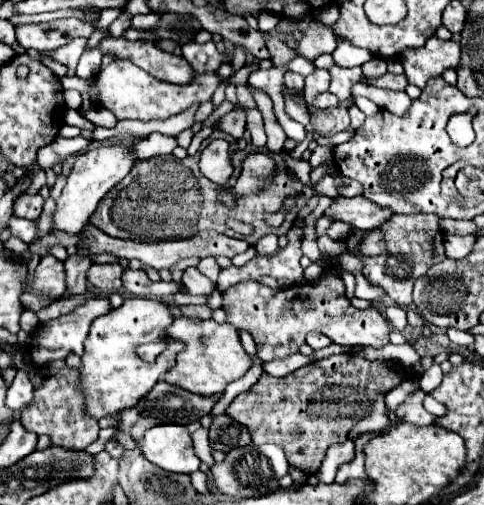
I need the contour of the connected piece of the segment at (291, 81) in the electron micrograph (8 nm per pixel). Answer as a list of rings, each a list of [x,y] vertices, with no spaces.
[[[287,71],[284,74],[284,83],[286,87],[292,87],[292,89],[298,89],[300,91],[300,89],[304,88],[304,76],[299,73]]]

